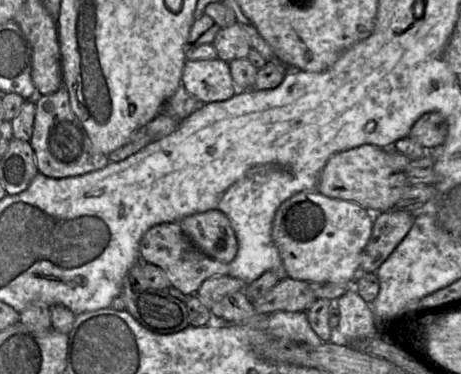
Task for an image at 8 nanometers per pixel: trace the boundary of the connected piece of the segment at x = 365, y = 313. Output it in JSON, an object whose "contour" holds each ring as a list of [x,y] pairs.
{"contour":[[[354,288],[333,302],[339,309],[340,319],[334,329],[334,340],[329,342],[349,345],[355,340],[373,338],[379,334],[371,305]]]}

